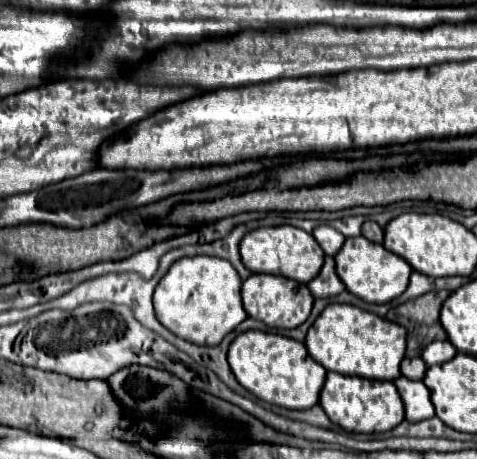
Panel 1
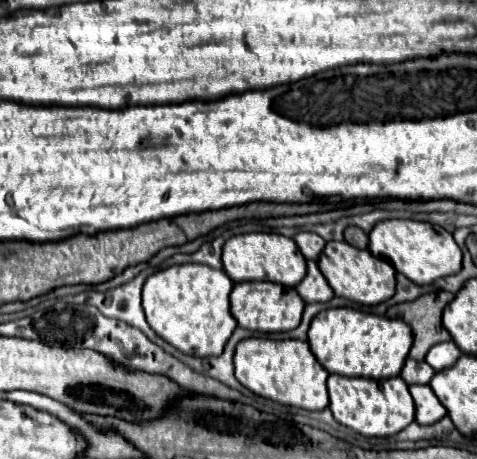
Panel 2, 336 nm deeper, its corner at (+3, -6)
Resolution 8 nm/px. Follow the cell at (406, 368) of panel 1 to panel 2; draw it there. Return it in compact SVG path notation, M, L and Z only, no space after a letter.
M406 360L402 374L406 384L428 384L434 376L434 370L428 362L418 362L418 360Z

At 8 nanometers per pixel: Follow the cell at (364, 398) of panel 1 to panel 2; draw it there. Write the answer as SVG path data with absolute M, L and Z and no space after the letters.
M330 374L328 392L334 418L364 436L392 436L414 420L414 400L408 392L408 384L404 384L400 376L388 380L372 380Z

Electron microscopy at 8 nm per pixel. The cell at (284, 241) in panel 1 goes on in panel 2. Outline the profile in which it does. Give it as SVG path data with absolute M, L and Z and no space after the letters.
M242 234L230 238L222 248L222 264L224 272L232 282L248 282L248 280L270 280L284 286L296 286L306 272L306 260L300 256L296 242L282 234Z

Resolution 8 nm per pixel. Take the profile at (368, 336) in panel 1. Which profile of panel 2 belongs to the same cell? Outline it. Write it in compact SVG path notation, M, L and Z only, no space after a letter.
M330 308L312 320L308 344L316 360L320 360L330 374L382 380L400 374L412 346L412 330L400 318L376 316L352 308Z

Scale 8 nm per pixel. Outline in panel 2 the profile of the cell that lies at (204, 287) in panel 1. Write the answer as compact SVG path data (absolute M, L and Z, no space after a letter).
M180 264L152 274L142 290L142 308L152 330L182 354L198 358L218 356L236 328L230 314L230 290L234 282L224 270L204 264Z

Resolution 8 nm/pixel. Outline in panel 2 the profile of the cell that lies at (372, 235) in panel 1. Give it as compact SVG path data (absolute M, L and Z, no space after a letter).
M348 226L344 230L344 240L354 248L368 248L368 236L358 226Z

